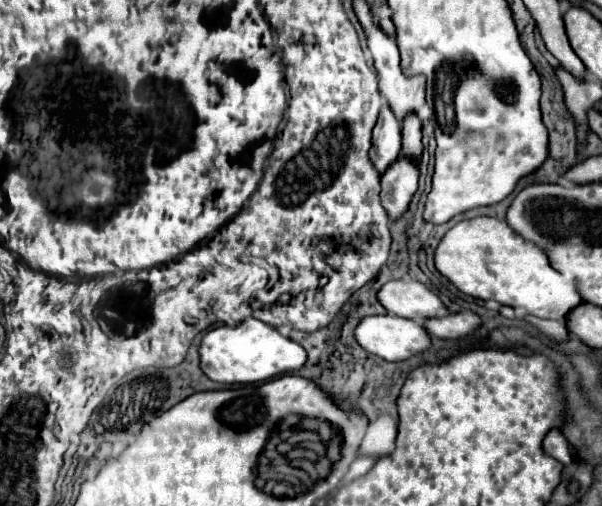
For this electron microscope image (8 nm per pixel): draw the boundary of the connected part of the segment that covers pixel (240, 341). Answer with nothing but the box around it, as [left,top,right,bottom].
[199,318,307,384]

